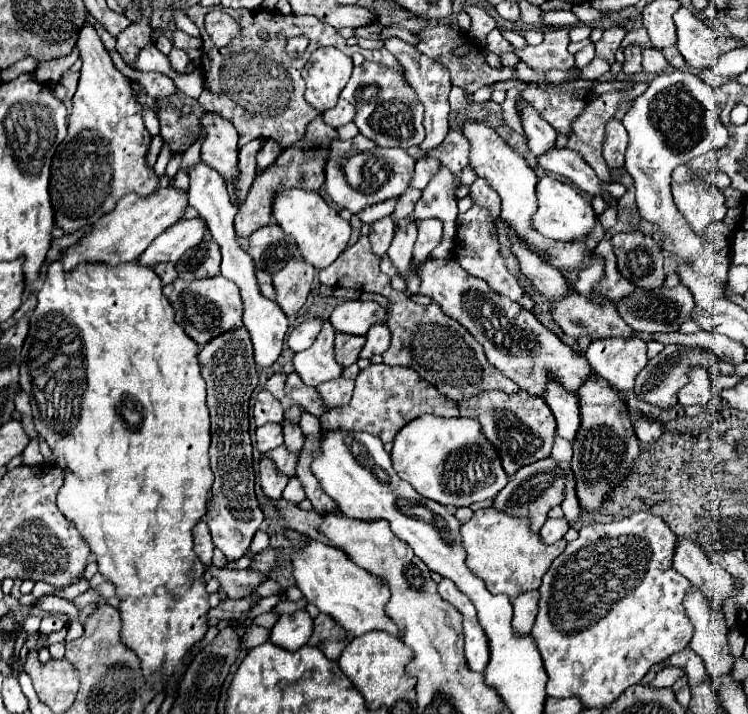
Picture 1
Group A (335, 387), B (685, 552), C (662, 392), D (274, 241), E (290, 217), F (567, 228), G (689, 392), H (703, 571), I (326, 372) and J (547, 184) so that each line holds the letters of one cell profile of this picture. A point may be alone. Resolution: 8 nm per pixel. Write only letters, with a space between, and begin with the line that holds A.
A
B H
C
D
E
F J
G
I

